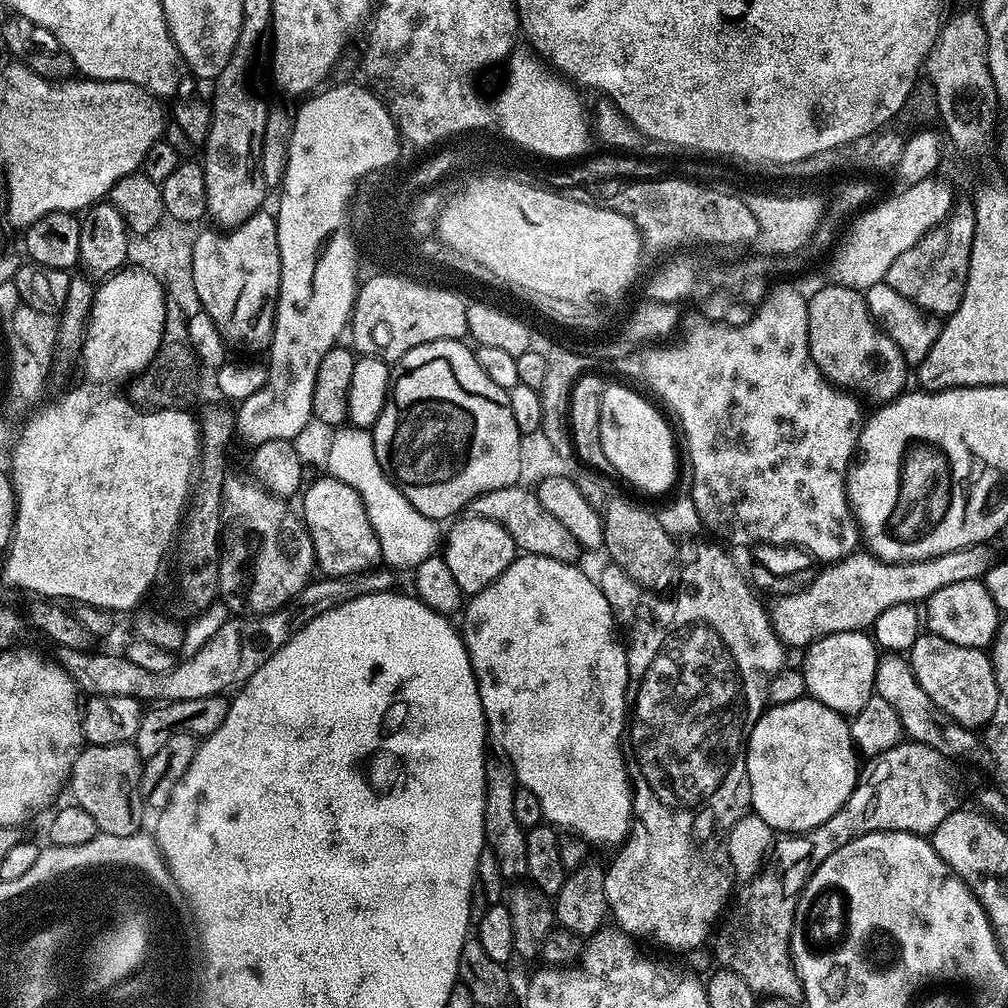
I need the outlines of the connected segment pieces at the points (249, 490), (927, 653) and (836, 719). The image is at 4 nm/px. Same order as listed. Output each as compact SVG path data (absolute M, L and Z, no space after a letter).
M232 474L225 475L224 478L224 506L222 516L226 523L222 528L222 547L220 550L220 594L219 599L228 605L228 611L232 614L247 614L249 616L265 616L267 612L276 612L279 608L284 608L290 601L299 594L306 585L313 579L314 569L317 567L316 555L314 554L314 546L312 539L308 533L308 529L304 527L303 519L299 515L296 516L287 508L285 501L281 497L265 491L260 487L259 483L251 482L247 484L244 480Z
M922 634L910 650L910 663L926 694L961 726L980 730L997 719L996 711L1002 707L1002 701L992 669L992 657L985 649L958 646L946 642L946 638Z
M805 698L803 700L795 700L794 702L786 702L785 704L773 704L758 718L758 722L754 726L754 730L748 736L747 745L742 753L742 765L748 771L748 780L746 776L746 792L748 788L748 796L752 799L751 811L755 815L762 818L762 822L766 822L780 834L799 834L808 832L811 828L822 826L822 822L826 822L834 814L838 814L838 810L846 802L846 798L850 798L850 794L856 789L856 781L858 779L858 764L856 768L856 760L858 761L858 753L852 742L852 729L849 721L843 715L834 710L830 710L830 706L826 706L822 702Z

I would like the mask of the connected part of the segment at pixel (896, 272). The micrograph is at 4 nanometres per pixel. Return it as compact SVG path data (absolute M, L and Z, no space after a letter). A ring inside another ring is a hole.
M928 232L926 239L919 240L906 254L898 254L890 266L886 283L902 298L914 302L929 314L947 318L962 302L968 277L968 248L972 245L971 235L955 236L952 232Z

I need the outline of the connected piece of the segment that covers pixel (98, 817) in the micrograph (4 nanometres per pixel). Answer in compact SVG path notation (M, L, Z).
M135 743L88 744L78 754L70 777L71 799L90 818L94 818L97 829L106 836L134 836L141 831L140 819L144 816L144 804L140 801L140 763L142 757Z

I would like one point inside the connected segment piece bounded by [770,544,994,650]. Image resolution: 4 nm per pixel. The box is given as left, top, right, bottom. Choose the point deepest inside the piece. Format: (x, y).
(847, 595)

